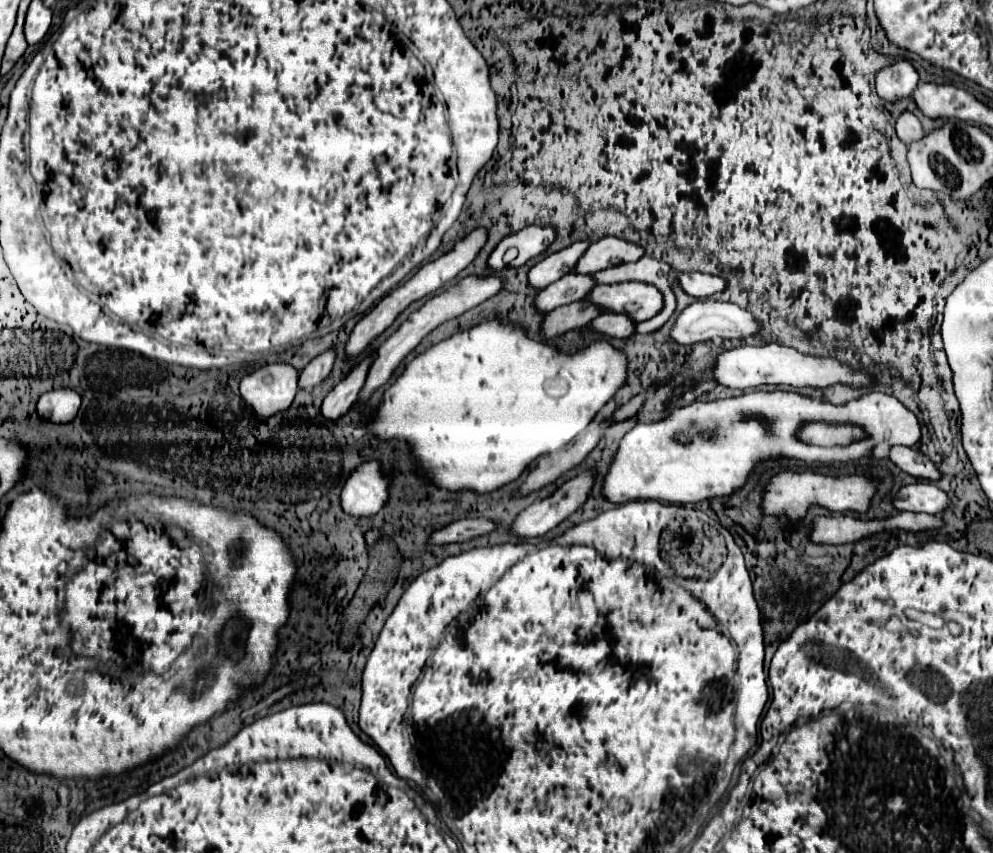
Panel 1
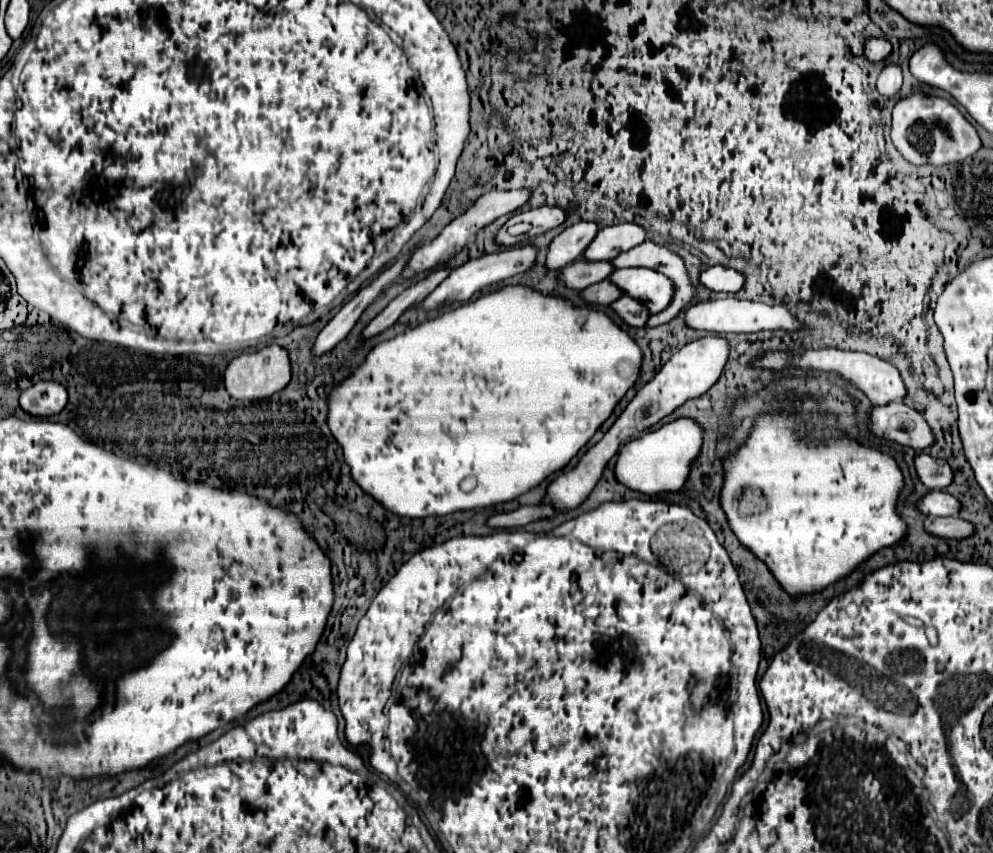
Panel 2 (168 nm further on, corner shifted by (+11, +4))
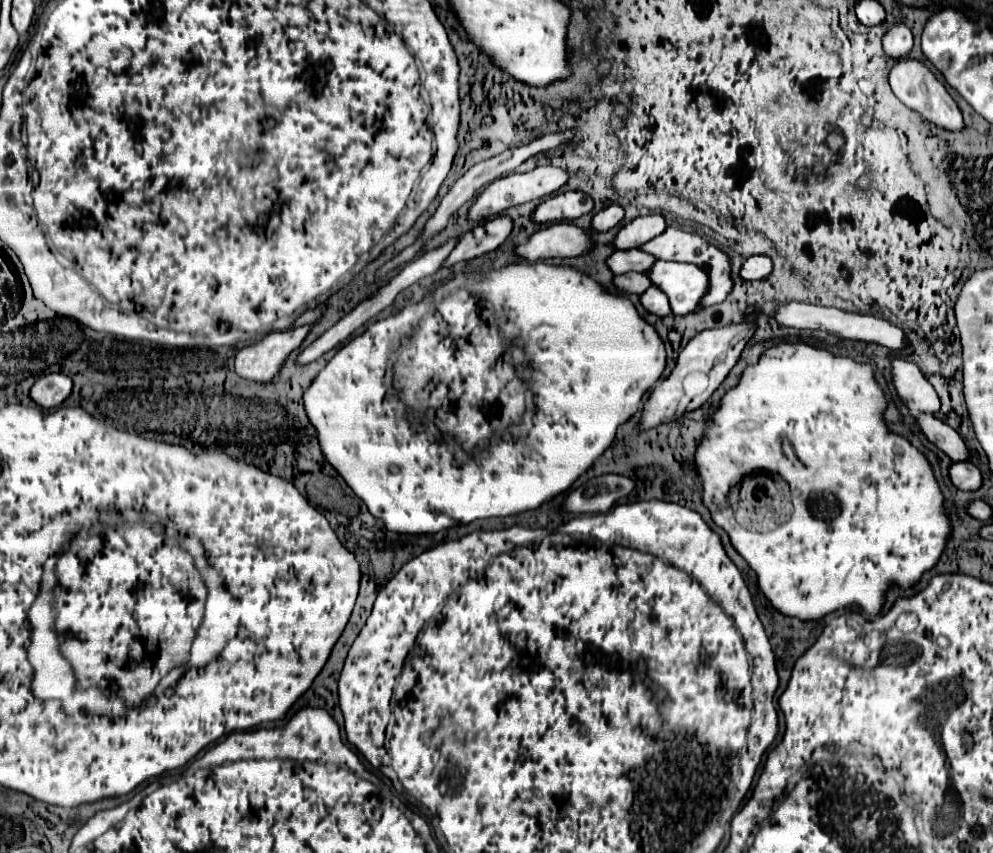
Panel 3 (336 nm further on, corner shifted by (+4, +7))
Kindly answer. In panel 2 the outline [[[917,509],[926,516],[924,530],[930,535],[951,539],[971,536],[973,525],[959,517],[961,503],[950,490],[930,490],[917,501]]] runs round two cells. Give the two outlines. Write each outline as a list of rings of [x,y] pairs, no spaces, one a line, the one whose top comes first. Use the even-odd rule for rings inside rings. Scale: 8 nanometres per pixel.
[[[930,490],[924,497],[919,498],[917,509],[926,516],[926,519],[959,516],[961,503],[950,490]]]
[[[959,516],[931,517],[926,519],[924,530],[945,540],[965,539],[972,535],[973,525],[963,521]]]

